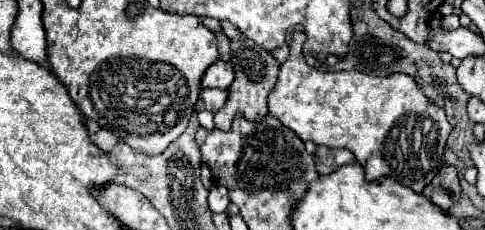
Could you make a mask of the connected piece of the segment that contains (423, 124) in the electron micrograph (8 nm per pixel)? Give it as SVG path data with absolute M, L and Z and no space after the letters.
M289 52L285 64L281 64L277 86L269 96L269 114L273 114L281 124L291 128L303 142L313 142L317 146L329 148L347 148L355 154L357 162L365 168L367 180L377 180L381 176L391 176L403 186L409 186L415 192L421 192L433 176L443 166L443 150L451 124L445 118L445 112L431 104L417 82L409 74L391 74L387 78L371 76L363 72L323 72L307 64L305 54Z

